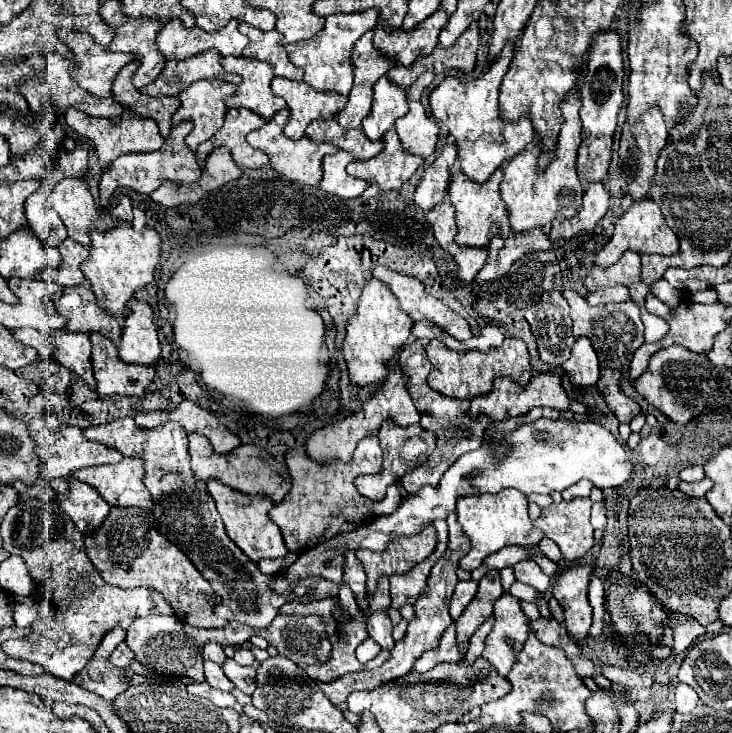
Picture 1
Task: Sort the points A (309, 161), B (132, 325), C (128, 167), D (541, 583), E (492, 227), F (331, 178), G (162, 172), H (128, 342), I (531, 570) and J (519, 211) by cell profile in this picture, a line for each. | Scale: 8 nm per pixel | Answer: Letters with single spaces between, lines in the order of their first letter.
A
B H
C G
D I
E
F
J

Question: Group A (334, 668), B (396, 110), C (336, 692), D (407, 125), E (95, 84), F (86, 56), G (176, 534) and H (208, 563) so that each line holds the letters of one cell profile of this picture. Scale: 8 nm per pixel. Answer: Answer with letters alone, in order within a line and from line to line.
A
B
C
D
E F
G H

